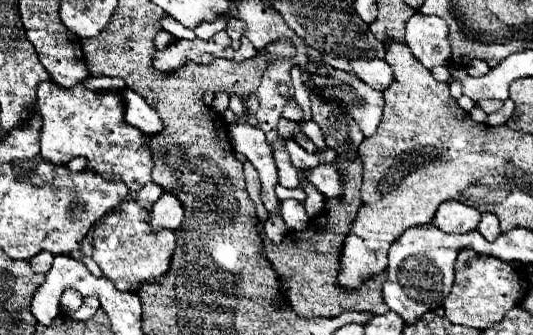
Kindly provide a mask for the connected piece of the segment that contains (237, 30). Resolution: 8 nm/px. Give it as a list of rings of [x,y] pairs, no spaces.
[[[231,18],[229,20],[229,26],[227,26],[227,34],[229,34],[231,42],[233,42],[233,48],[237,48],[239,46],[239,40],[245,34],[245,24],[241,24],[241,20],[237,20],[237,18]]]

